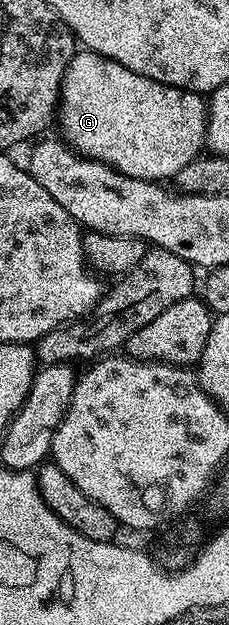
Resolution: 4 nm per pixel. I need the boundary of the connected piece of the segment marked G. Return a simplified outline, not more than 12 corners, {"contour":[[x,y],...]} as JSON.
{"contour":[[96,52],[65,70],[80,156],[170,181],[207,142],[207,100]]}

